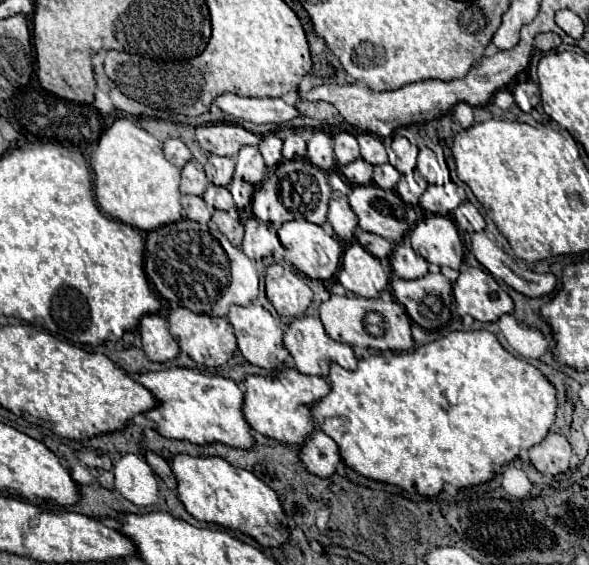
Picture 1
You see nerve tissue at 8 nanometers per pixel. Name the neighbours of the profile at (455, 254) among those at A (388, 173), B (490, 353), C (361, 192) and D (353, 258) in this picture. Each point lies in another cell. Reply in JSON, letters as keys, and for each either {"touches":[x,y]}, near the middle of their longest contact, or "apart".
{"A":"apart","B":"apart","C":{"touches":[412,229]},"D":"apart"}

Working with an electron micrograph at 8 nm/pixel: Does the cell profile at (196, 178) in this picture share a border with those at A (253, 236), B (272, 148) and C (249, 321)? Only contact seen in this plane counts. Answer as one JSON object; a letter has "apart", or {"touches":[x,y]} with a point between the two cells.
{"A":"apart","B":"apart","C":"apart"}

